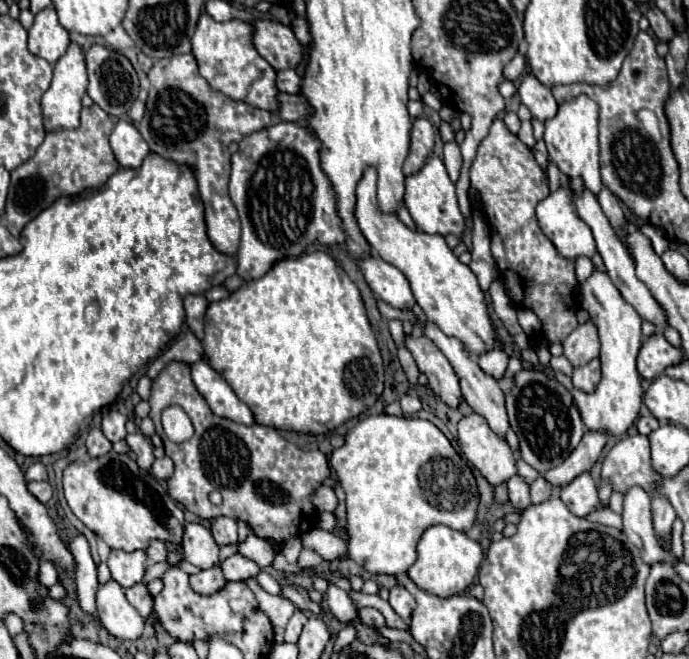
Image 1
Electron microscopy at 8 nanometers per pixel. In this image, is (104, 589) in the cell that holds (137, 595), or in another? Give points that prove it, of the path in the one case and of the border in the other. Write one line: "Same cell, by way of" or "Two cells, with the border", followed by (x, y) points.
Two cells, with the border (124, 589), (129, 604), (145, 620)

